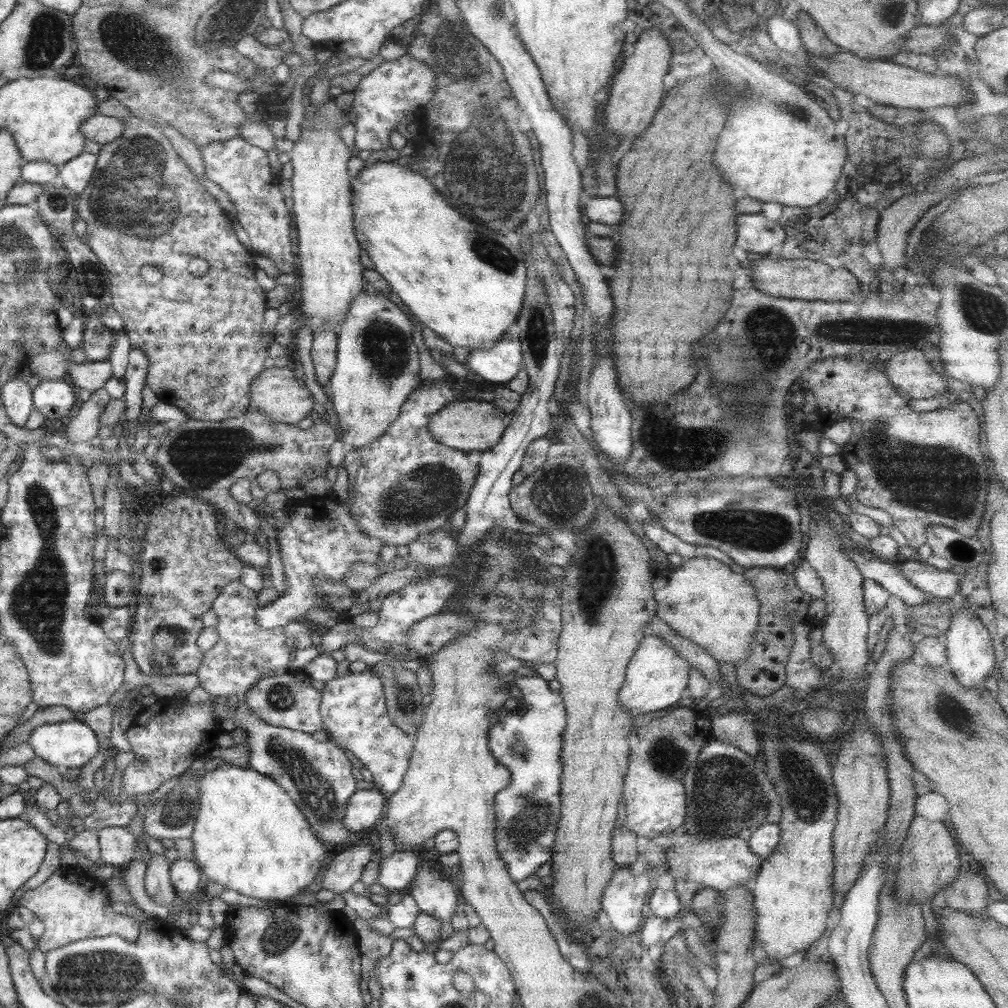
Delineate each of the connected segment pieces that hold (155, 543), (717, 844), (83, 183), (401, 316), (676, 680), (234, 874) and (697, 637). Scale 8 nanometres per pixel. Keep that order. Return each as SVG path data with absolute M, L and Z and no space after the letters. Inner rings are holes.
M175 492L175 498L169 505L159 506L150 511L150 521L144 534L144 546L142 546L139 562L136 563L137 575L135 586L138 587L140 602L134 616L129 632L129 645L138 668L146 676L196 674L204 651L197 645L197 638L205 627L202 624L202 614L211 609L214 599L229 582L239 580L242 568L245 565L233 553L226 542L226 537L217 530L218 518L216 508L204 500L195 499ZM164 634L170 646L166 652L160 652L156 648L156 636Z
M684 832L668 840L668 872L675 881L675 892L680 895L681 907L692 906L695 894L703 889L726 892L729 889L747 885L756 879L763 859L752 853L748 841L738 837L720 838L718 840L698 840Z
M83 152L59 167L58 176L62 178L62 185L74 194L80 194L90 182L96 168L97 155Z
M378 292L376 296L368 296L366 293L356 296L339 324L336 366L330 378L330 390L338 424L343 432L340 442L343 442L347 451L366 447L368 443L386 433L390 423L399 417L401 407L408 396L422 384L420 354L418 346L413 342L410 320L394 302L390 302Z
M645 634L625 670L625 679L618 691L618 702L622 709L630 712L632 718L669 708L681 700L682 692L688 686L690 668L690 663L684 657L680 657L676 649L660 635Z
M223 763L214 770L205 772L203 778L199 784L200 797L199 810L195 819L194 833L192 833L191 841L193 842L193 861L199 866L203 874L204 881L212 881L220 886L224 886L226 890L233 890L241 895L258 898L258 900L266 900L270 905L285 906L288 905L288 898L300 895L308 888L312 883L316 883L318 874L320 874L320 868L322 868L322 862L329 856L328 851L331 848L324 844L307 822L304 814L299 810L296 802L292 800L292 797L280 786L273 782L270 778L255 772L254 770L242 769L236 766L231 766L228 763Z
M694 556L683 560L682 564L676 566L667 576L667 584L664 588L653 591L653 596L655 616L675 630L676 634L700 646L718 662L738 664L750 654L754 645L754 632L758 628L760 601L750 581L744 575L733 572L730 566L721 560L706 558L706 556Z

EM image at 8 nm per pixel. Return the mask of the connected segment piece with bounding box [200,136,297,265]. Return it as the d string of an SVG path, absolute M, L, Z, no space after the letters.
M240 136L226 142L211 143L200 149L204 159L204 176L220 186L234 203L236 219L248 234L250 250L260 260L283 260L296 265L290 202L278 189L281 177L270 167L267 150L252 146Z

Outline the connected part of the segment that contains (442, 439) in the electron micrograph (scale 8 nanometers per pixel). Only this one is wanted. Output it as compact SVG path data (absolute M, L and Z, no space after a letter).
M478 400L451 403L434 414L428 424L428 429L436 441L465 453L469 453L471 450L490 450L492 446L496 446L500 442L500 437L506 427L504 412L500 408L492 403Z

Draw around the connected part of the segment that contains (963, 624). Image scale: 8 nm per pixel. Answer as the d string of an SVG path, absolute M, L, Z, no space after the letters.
M966 608L956 612L952 616L950 628L943 636L945 637L947 654L947 661L943 664L944 670L954 674L954 678L966 688L974 688L974 686L984 684L986 676L990 676L996 666L994 637L988 633L988 629L976 616L976 613L972 610L966 610Z

